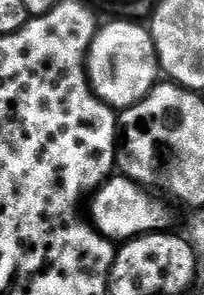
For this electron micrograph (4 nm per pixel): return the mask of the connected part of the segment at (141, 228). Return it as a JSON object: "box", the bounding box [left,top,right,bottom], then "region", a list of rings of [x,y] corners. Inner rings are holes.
{"box":[91,174,173,242],"region":[[[123,174],[113,175],[105,180],[91,197],[91,223],[97,232],[113,242],[127,242],[137,236],[150,236],[154,232],[167,233],[171,229],[168,227],[172,224],[173,205],[167,199],[164,201],[159,198],[164,199],[153,194],[143,184],[137,184],[135,180],[129,180]]]}

